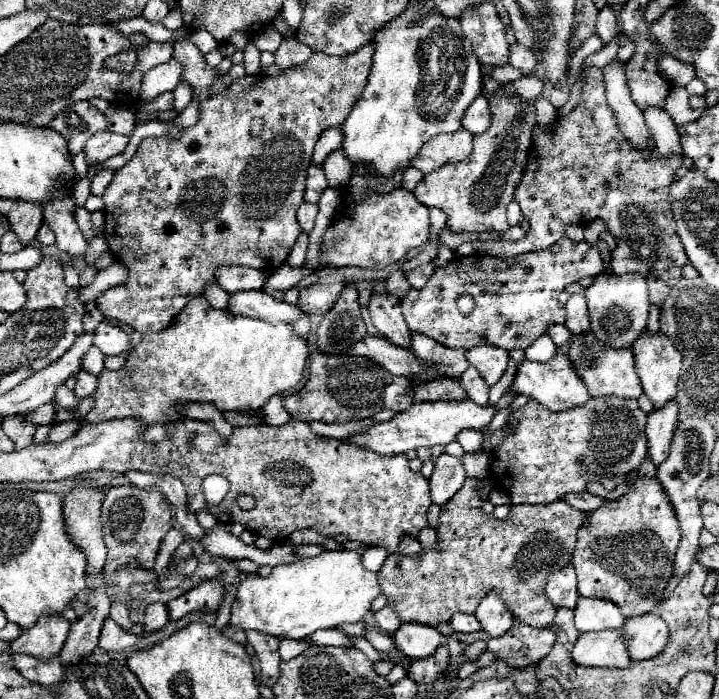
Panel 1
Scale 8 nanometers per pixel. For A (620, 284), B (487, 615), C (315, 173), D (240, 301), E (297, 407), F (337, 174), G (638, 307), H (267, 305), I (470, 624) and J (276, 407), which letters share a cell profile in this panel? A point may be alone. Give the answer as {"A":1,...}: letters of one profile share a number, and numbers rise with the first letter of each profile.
{"A":1,"B":2,"C":3,"D":4,"E":5,"F":6,"G":1,"H":4,"I":7,"J":8}

